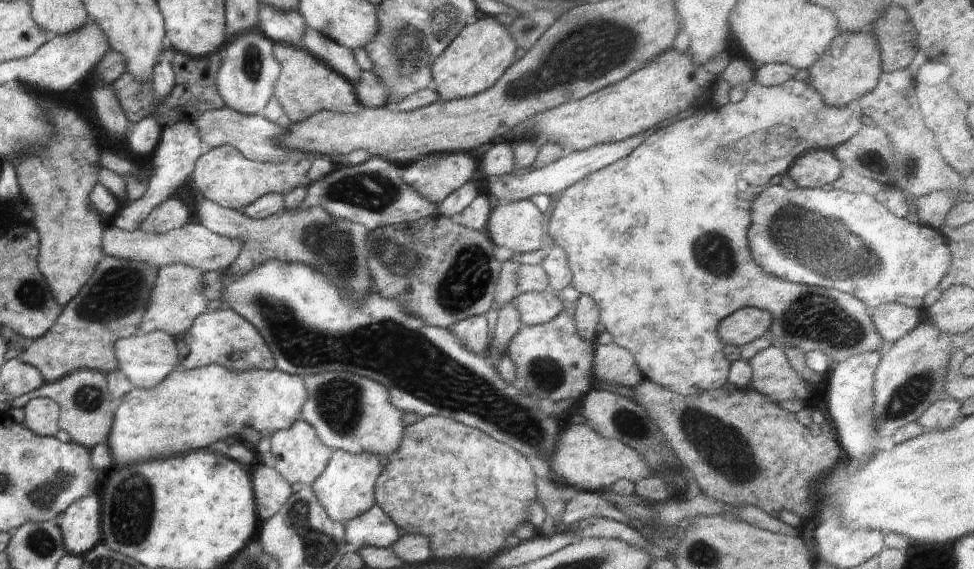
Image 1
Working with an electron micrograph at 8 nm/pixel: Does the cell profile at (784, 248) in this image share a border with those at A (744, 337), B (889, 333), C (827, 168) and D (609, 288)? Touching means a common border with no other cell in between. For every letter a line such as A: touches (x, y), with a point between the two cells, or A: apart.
A: apart
B: touches (897, 302)
C: touches (808, 187)
D: touches (787, 280)

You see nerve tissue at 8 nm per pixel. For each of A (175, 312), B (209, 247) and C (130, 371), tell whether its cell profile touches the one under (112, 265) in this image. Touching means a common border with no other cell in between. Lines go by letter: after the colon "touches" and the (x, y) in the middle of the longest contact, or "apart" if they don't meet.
A: touches (147, 300)
B: touches (131, 260)
C: touches (114, 347)

